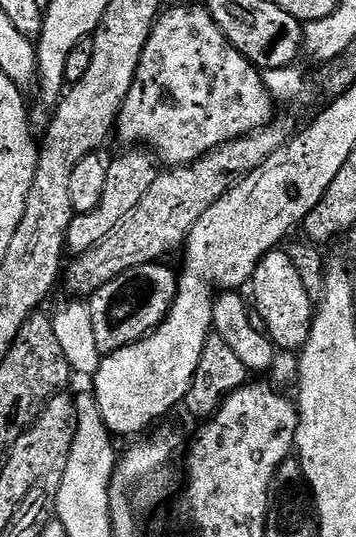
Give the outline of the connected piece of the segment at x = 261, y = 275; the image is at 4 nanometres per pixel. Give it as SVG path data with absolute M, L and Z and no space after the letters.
M288 252L267 253L254 271L250 282L251 289L250 301L254 306L255 316L277 350L293 349L293 351L299 351L303 349L308 341L312 326L314 299L306 291L306 287L302 287L302 278L299 277Z

